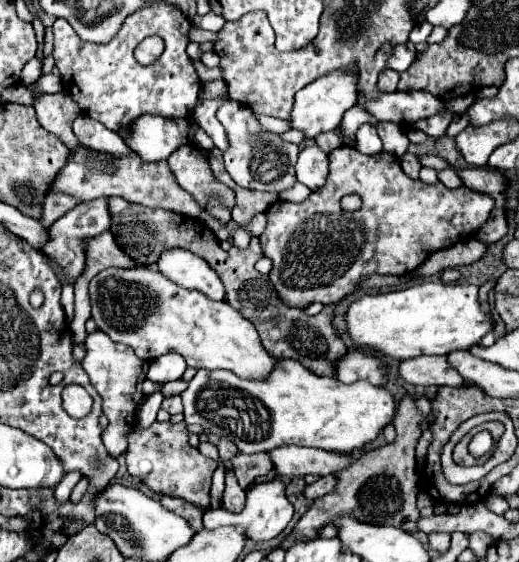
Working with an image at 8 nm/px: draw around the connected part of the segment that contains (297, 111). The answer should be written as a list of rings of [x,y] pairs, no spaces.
[[[350,63],[348,67],[342,67],[338,71],[332,71],[320,79],[316,79],[314,83],[306,85],[304,89],[298,91],[296,95],[296,103],[292,109],[292,127],[300,129],[306,133],[306,139],[314,139],[320,133],[326,131],[334,131],[340,121],[342,115],[354,107],[358,101],[358,67],[354,63]]]

